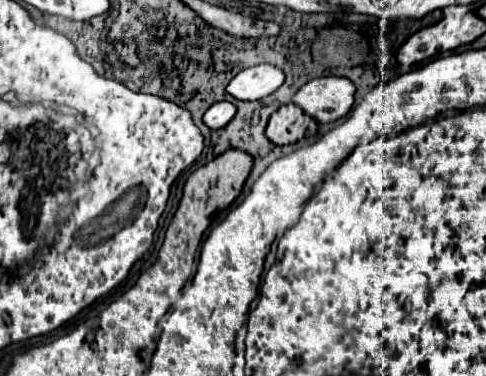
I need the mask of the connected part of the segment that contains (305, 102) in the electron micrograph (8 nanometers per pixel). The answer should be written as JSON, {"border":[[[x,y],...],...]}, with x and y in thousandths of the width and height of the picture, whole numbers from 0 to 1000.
{"border":[[[654,205],[621,226],[601,269],[654,327],[683,327],[716,306],[728,247],[733,226],[712,205]]]}

